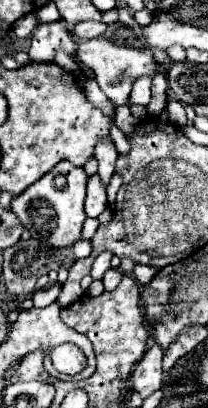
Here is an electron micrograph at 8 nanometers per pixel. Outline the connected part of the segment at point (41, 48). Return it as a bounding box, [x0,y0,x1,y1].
[28,23,74,61]

